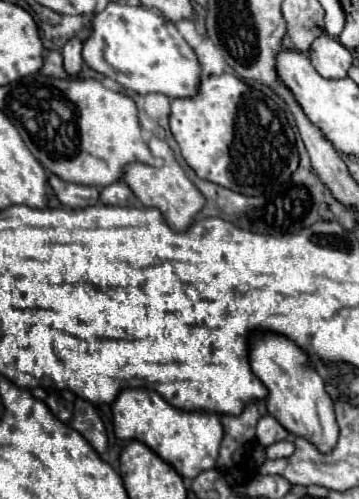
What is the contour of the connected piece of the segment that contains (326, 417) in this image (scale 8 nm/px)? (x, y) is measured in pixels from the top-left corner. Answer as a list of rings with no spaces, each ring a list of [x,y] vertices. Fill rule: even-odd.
[[[256,332],[248,342],[250,366],[260,382],[268,388],[266,408],[288,432],[304,436],[314,442],[322,452],[334,448],[338,440],[338,426],[334,420],[334,406],[324,390],[324,380],[310,364],[308,354],[298,348],[290,338],[274,332]]]

